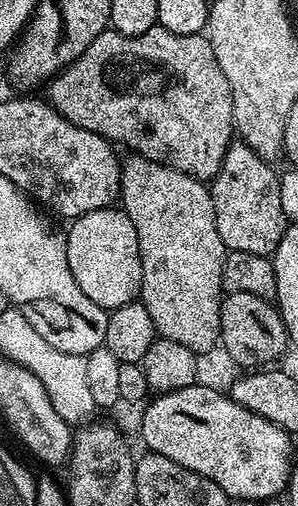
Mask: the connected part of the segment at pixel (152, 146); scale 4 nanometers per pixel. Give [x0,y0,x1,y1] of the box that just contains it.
[46,28,235,180]

